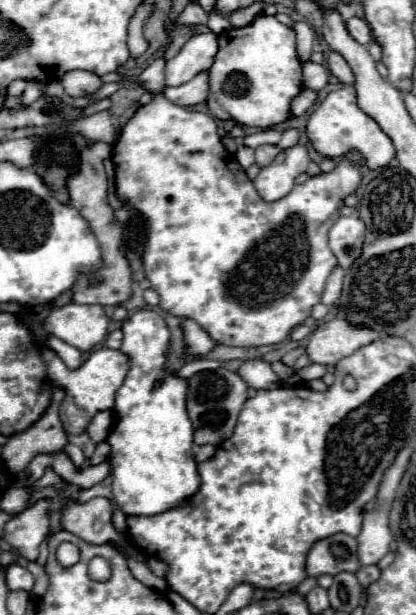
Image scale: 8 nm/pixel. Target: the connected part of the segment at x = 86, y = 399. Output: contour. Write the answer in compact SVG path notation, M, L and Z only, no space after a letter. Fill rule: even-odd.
M47 345L41 347L41 359L47 367L49 381L53 385L59 385L65 389L65 399L60 405L59 414L68 435L79 435L85 432L95 413L105 411L105 409L113 409L115 393L123 385L125 375L129 371L129 357L125 353L113 351L109 347L101 347L101 349L93 351L91 357L75 371L67 369L63 365L63 361L57 357L57 353ZM66 426L71 428L66 428Z

